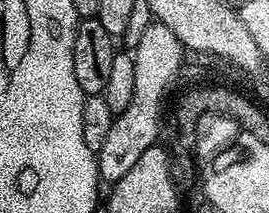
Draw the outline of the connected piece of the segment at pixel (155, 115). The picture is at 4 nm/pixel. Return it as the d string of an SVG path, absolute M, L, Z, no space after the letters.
M152 22L139 37L139 45L132 48L131 54L135 61L135 93L131 93L131 105L123 109L123 113L115 116L111 130L103 141L103 149L95 152L97 157L97 173L102 184L112 185L123 177L139 161L149 147L158 142L157 134L161 131L161 106L165 103L165 94L169 86L177 79L181 71L181 42L167 29L167 25Z

